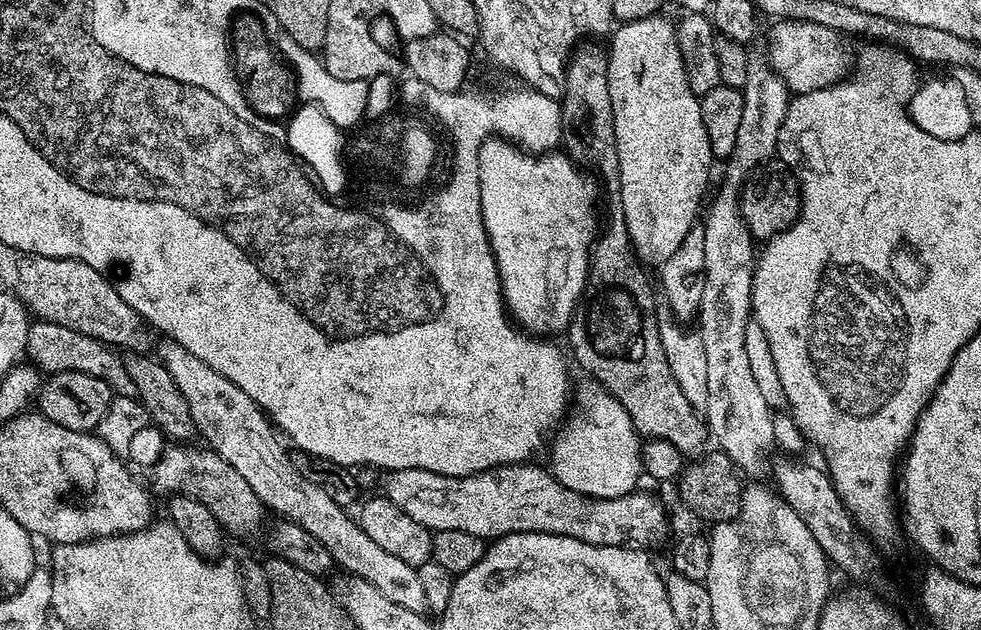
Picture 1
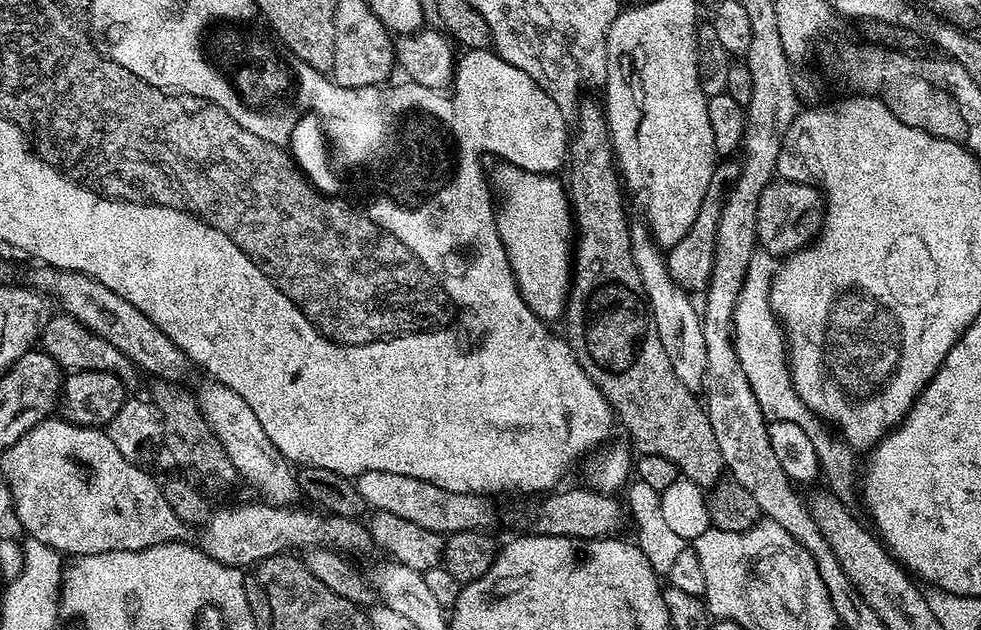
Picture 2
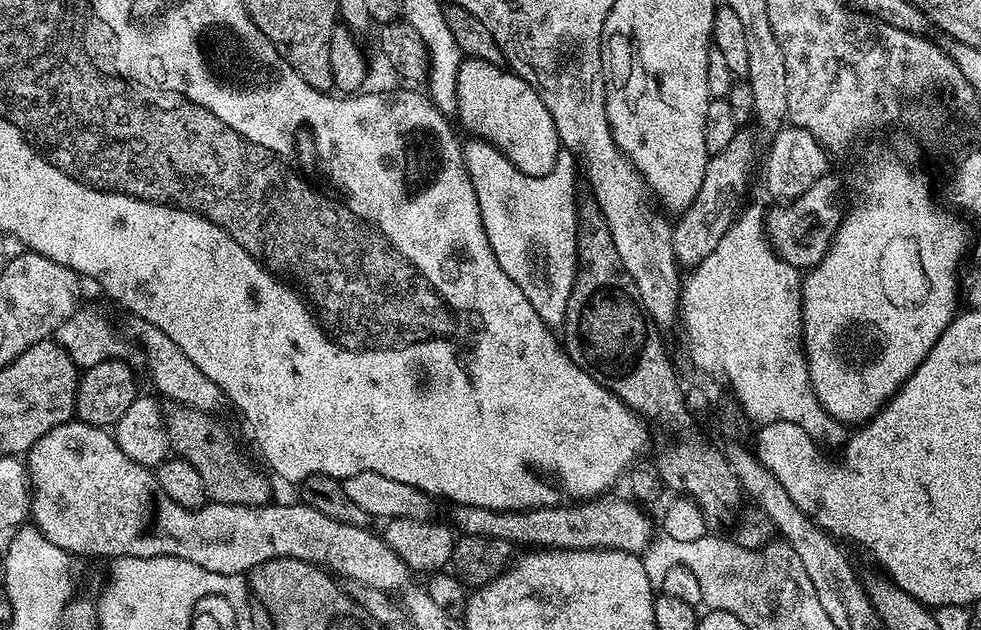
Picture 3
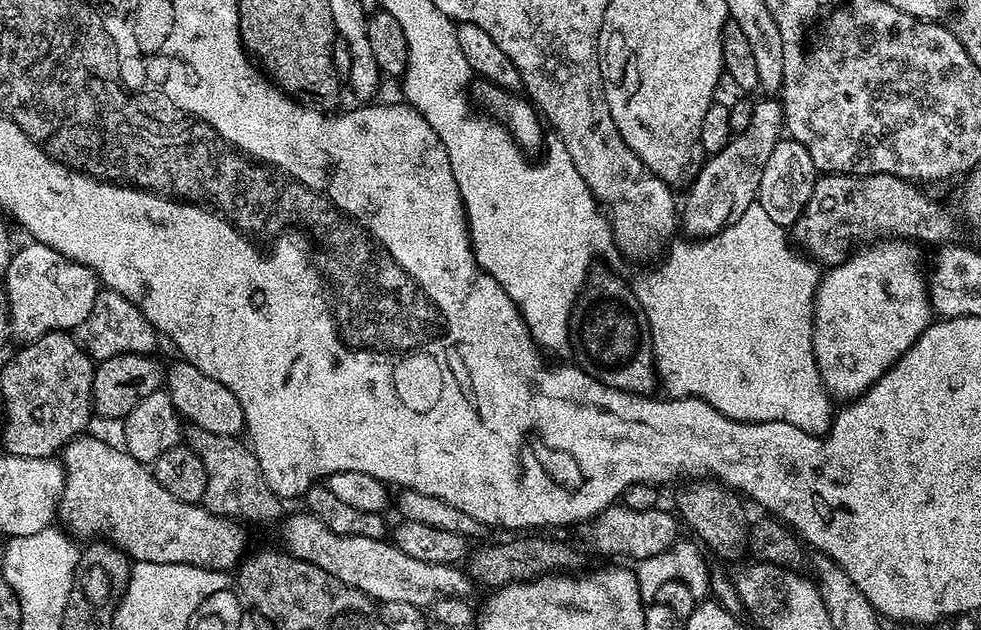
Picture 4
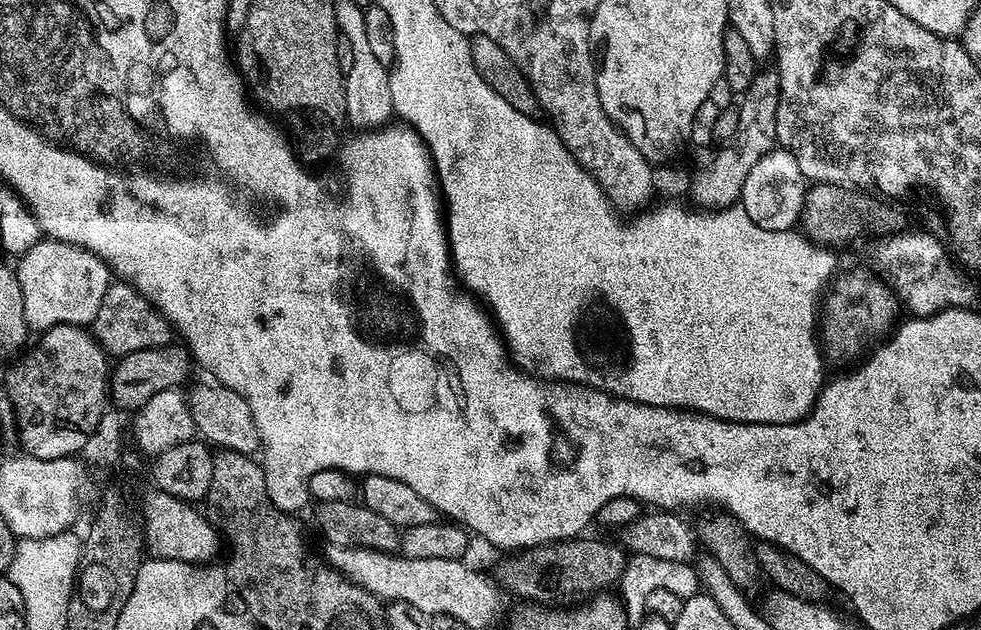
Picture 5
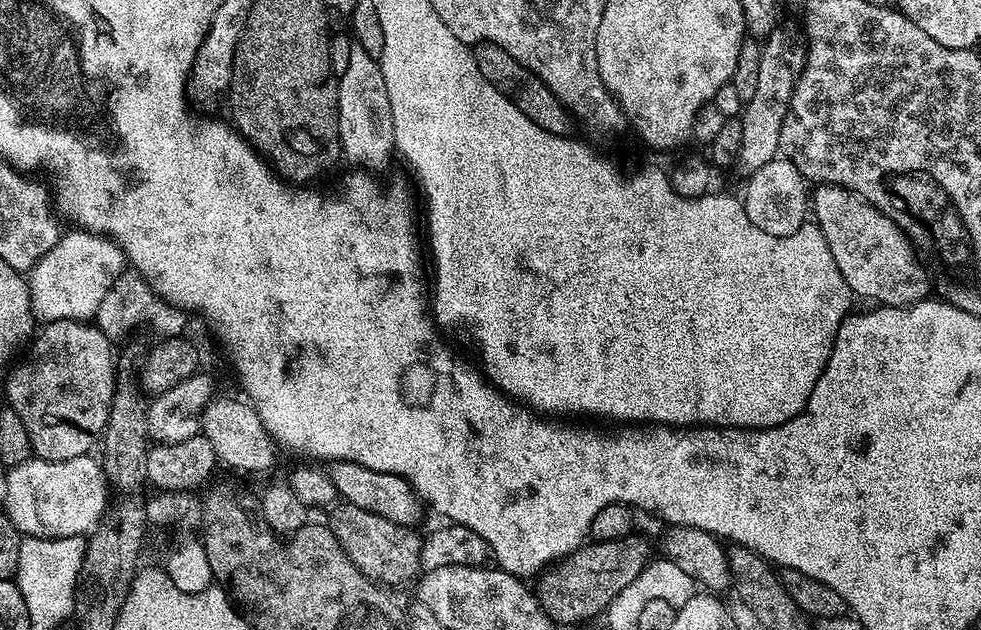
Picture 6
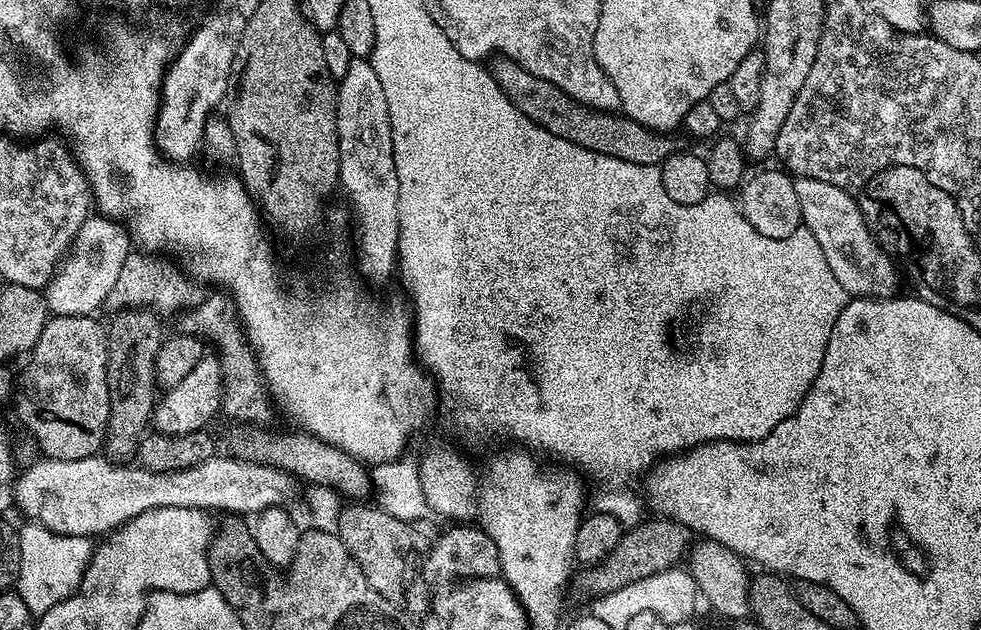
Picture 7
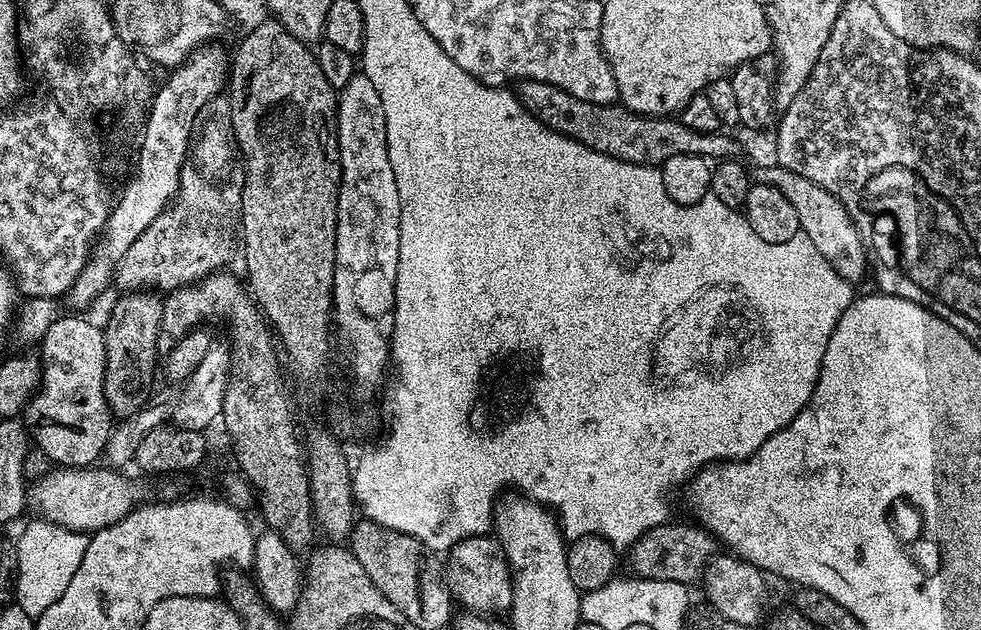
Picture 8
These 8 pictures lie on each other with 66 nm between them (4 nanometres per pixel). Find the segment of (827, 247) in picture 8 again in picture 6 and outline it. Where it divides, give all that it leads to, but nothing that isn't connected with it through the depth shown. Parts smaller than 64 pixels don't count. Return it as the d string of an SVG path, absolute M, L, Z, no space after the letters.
M837 184L813 187L810 192L810 212L814 223L826 238L826 246L830 246L830 254L834 254L834 266L838 266L838 274L842 274L846 286L850 286L853 297L865 296L872 300L868 302L880 306L905 308L907 304L917 304L929 295L928 272L920 265L912 241L901 232L897 224L883 216L872 204L867 204L858 193L851 192L849 188L840 188Z

